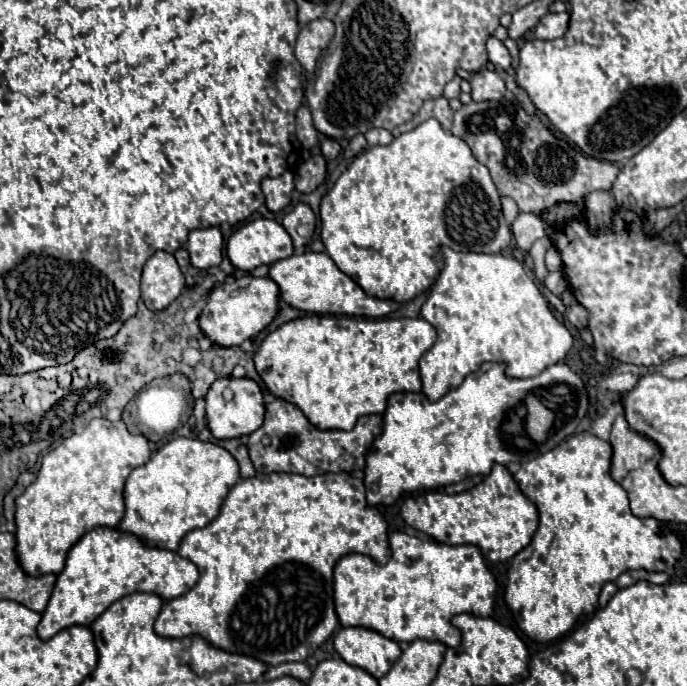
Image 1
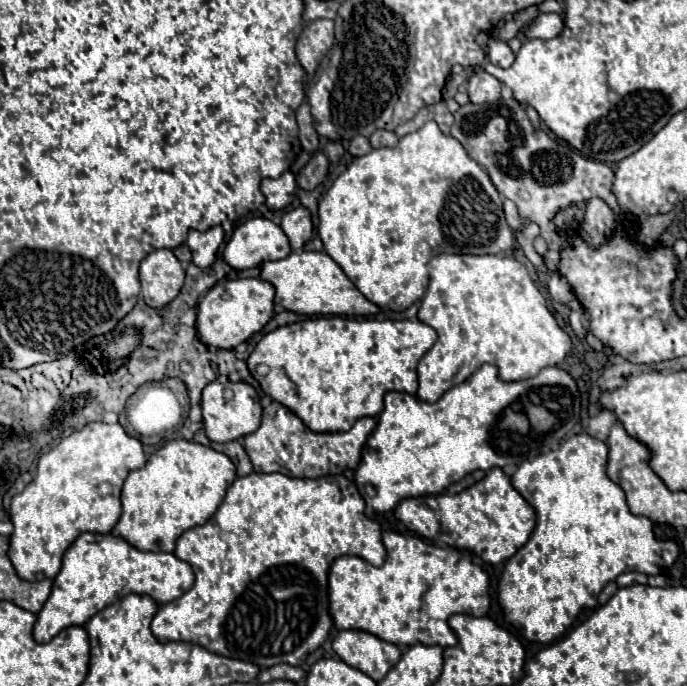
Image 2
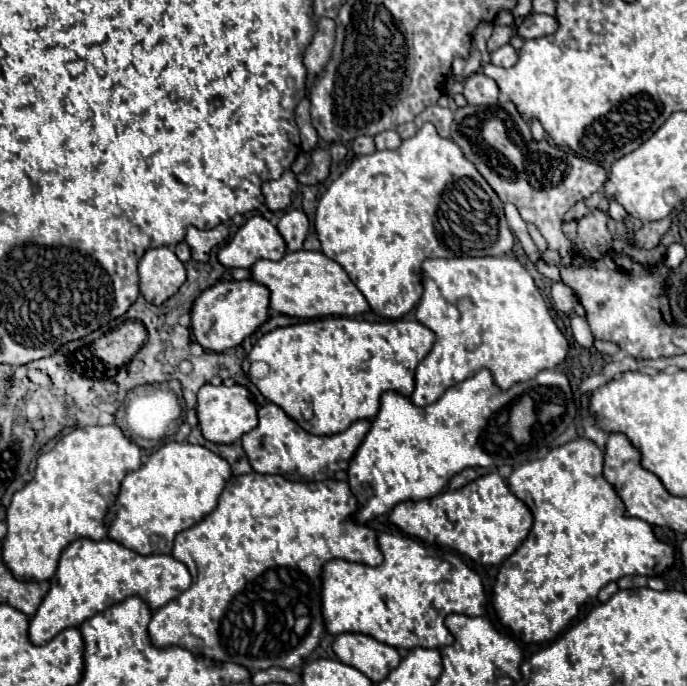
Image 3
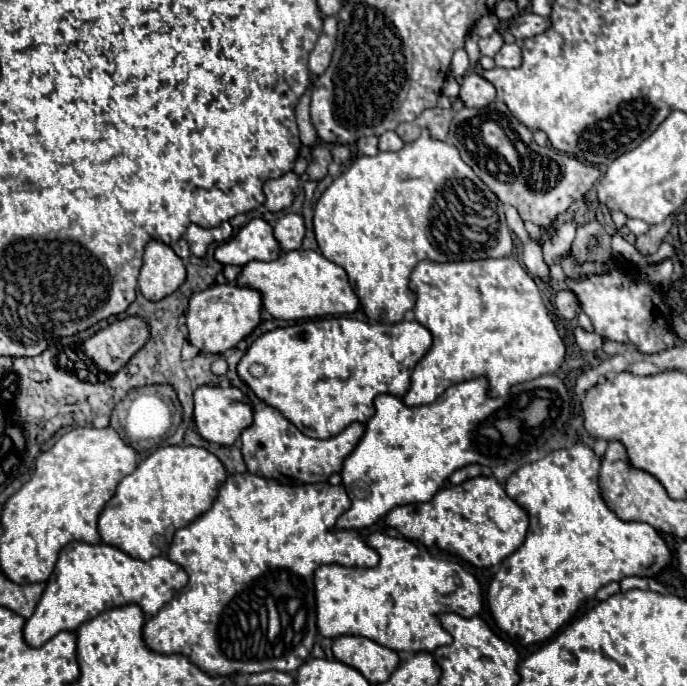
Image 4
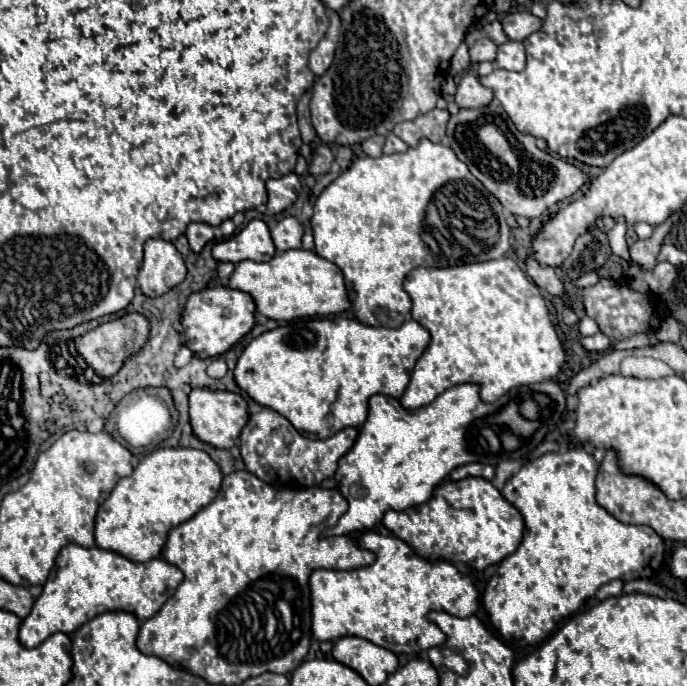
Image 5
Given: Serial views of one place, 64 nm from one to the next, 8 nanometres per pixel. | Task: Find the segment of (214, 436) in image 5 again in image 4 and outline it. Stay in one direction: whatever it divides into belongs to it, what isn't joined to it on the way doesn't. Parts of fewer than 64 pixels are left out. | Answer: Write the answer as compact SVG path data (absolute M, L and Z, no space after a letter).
M200 386L194 392L194 422L200 436L208 442L232 446L244 428L252 424L254 410L250 406L248 396L238 388L220 388L220 386Z

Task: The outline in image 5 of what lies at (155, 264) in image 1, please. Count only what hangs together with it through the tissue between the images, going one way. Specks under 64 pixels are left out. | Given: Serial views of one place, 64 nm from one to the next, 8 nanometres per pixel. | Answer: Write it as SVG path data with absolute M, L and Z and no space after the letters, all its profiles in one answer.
M148 240L144 244L144 262L138 284L148 298L158 298L186 278L186 266L172 242Z

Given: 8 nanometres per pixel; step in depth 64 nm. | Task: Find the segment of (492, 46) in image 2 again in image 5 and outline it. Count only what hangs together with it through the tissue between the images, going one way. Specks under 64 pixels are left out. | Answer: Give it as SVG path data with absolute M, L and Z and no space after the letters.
M506 42L498 46L498 56L496 56L496 66L504 70L522 70L526 66L526 52L522 42Z

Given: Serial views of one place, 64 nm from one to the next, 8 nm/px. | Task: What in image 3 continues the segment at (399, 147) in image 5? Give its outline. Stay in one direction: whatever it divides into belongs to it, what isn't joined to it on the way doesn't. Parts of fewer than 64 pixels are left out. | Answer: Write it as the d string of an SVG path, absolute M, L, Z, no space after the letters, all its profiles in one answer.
M380 132L374 136L376 142L376 150L396 150L400 146L400 136L396 132Z

